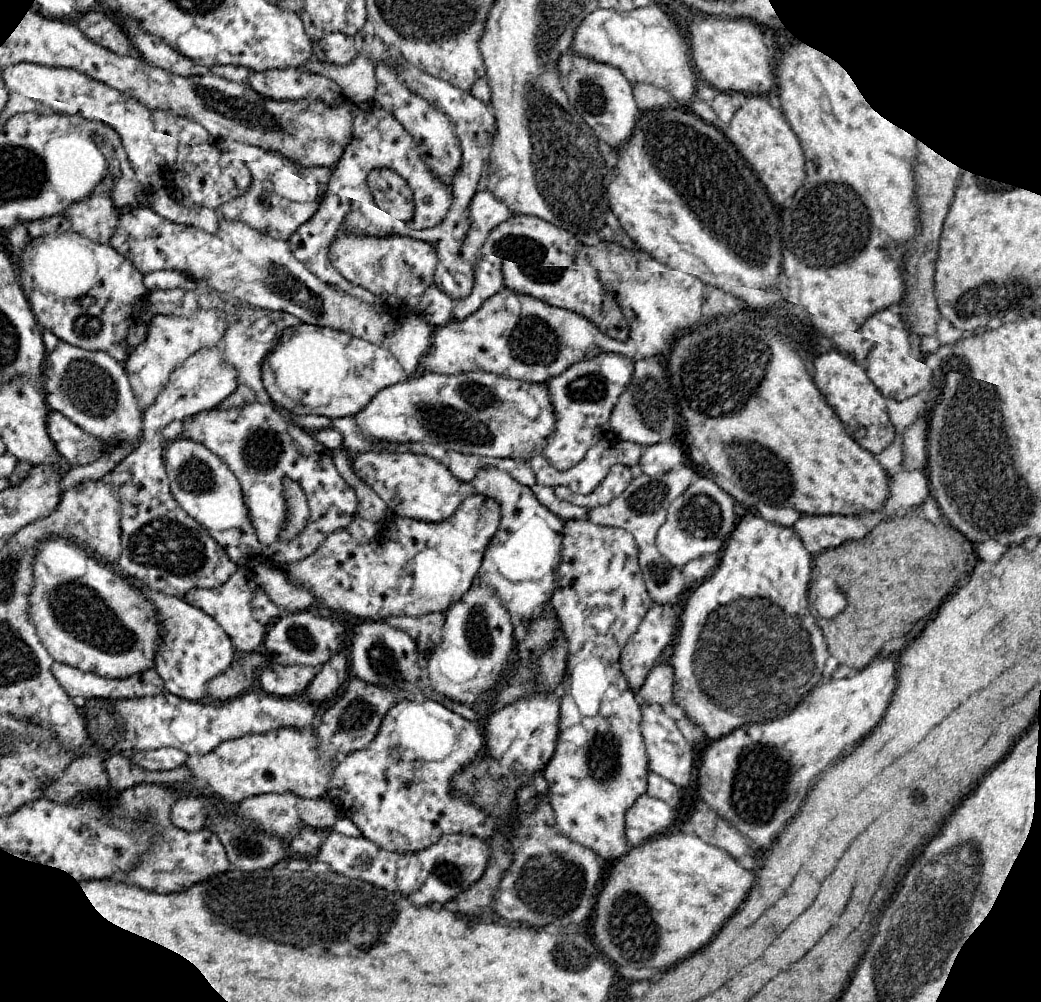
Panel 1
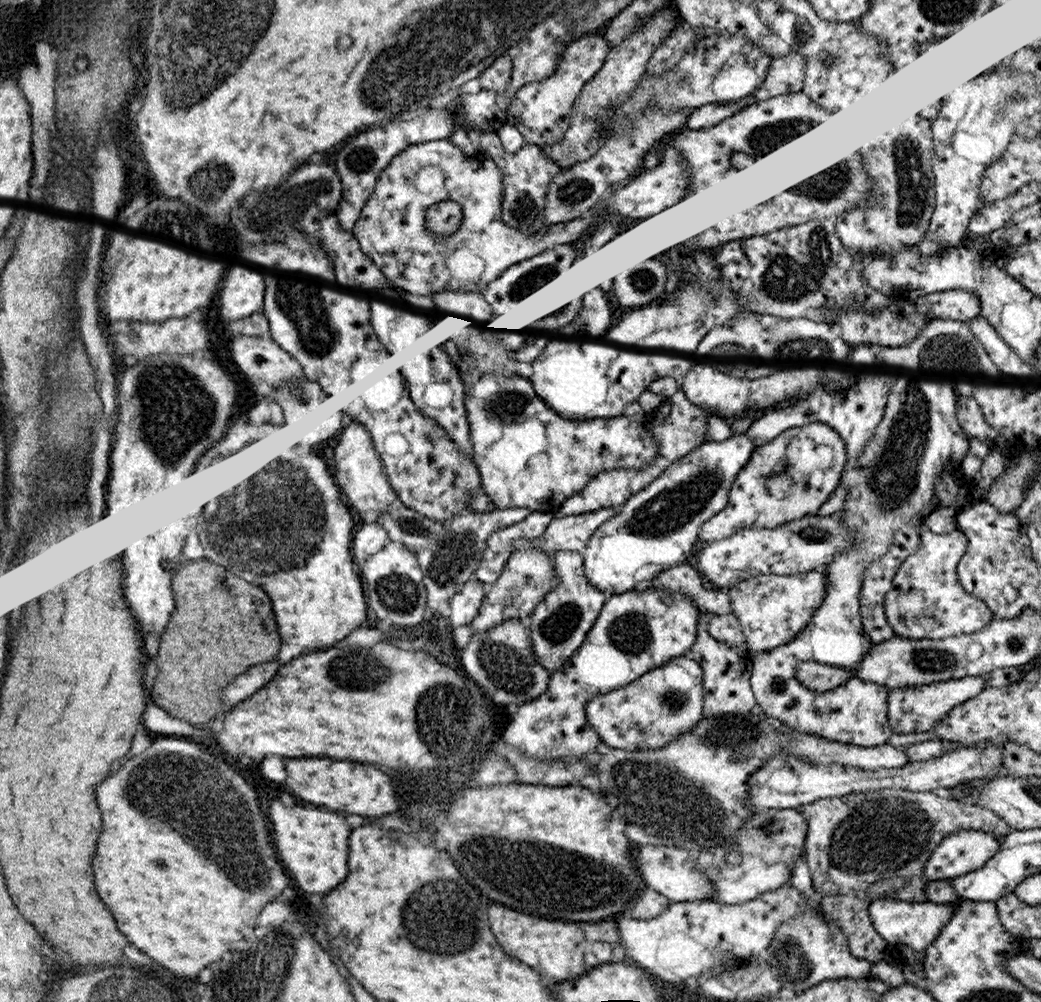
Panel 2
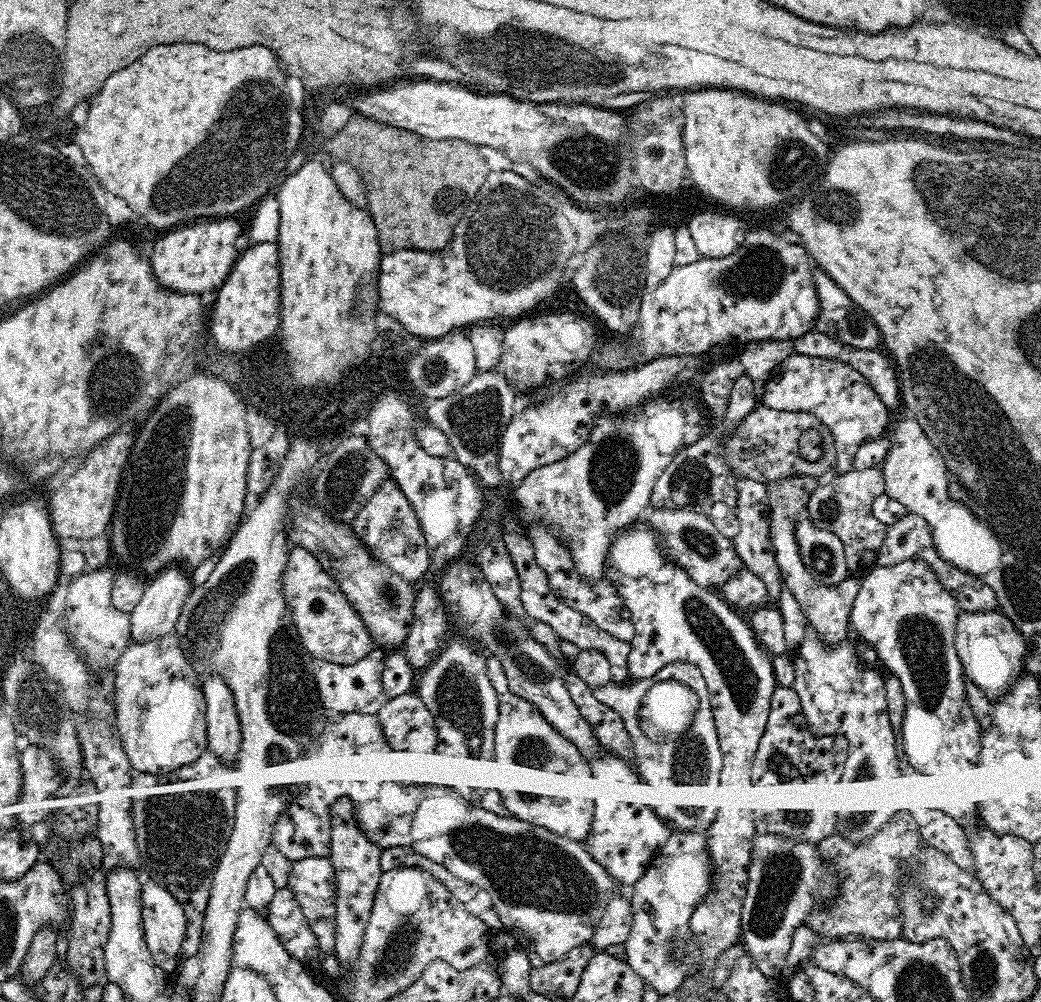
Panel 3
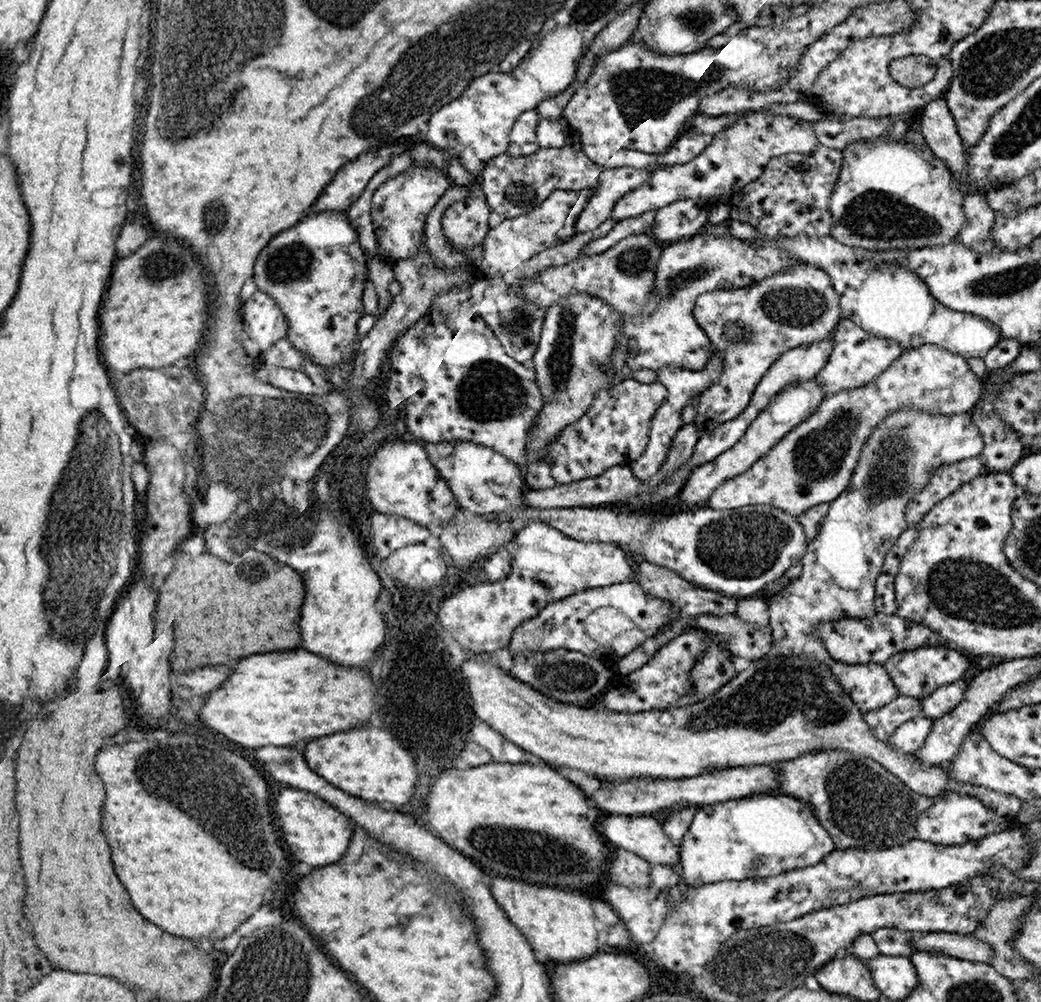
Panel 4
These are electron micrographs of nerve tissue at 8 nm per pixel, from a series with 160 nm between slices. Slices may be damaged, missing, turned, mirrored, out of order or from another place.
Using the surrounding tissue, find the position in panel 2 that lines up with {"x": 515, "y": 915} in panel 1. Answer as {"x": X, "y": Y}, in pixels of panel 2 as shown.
{"x": 276, "y": 167}

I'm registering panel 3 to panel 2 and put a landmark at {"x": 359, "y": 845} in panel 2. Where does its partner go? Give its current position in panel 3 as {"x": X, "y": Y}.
{"x": 190, "y": 303}

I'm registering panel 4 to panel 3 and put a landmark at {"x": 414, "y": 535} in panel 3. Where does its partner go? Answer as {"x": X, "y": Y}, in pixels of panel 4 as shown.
{"x": 579, "y": 596}

